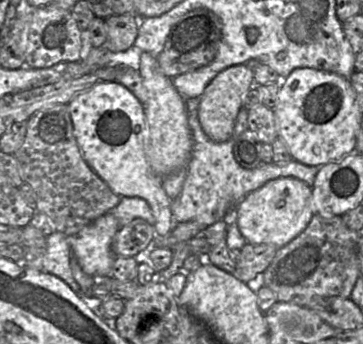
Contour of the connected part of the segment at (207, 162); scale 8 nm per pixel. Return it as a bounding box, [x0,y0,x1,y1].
[171,108,319,227]

